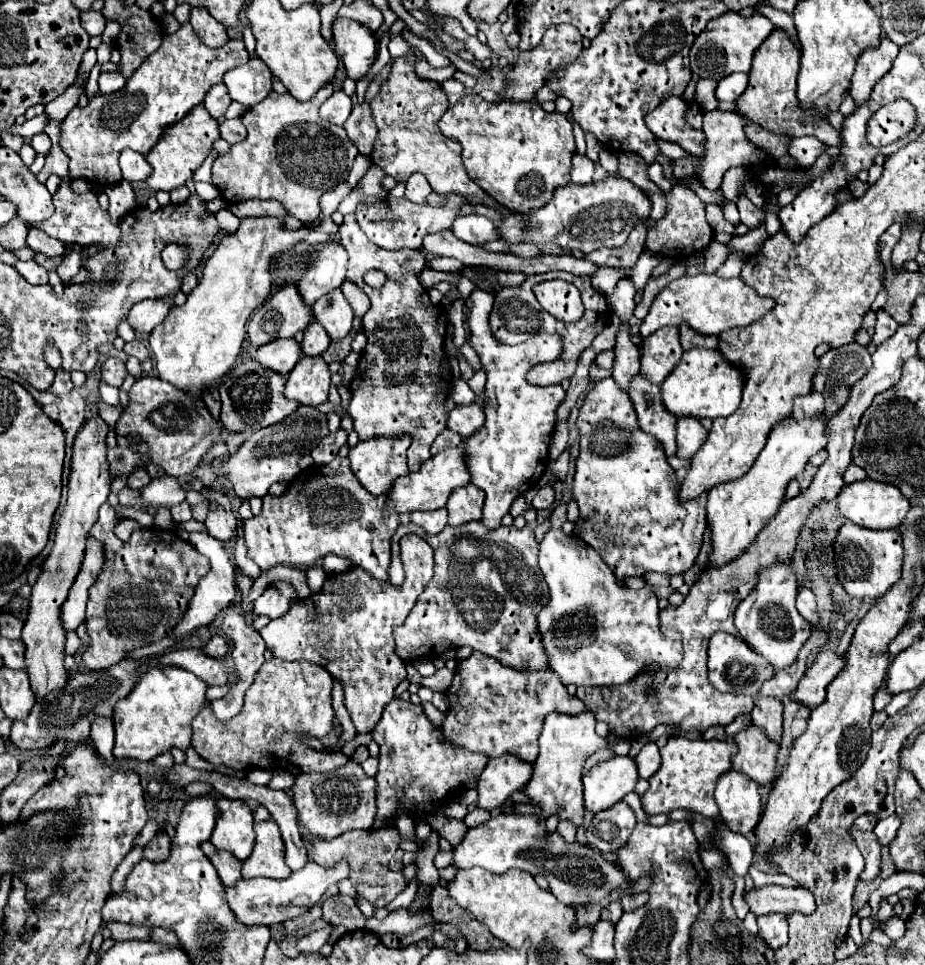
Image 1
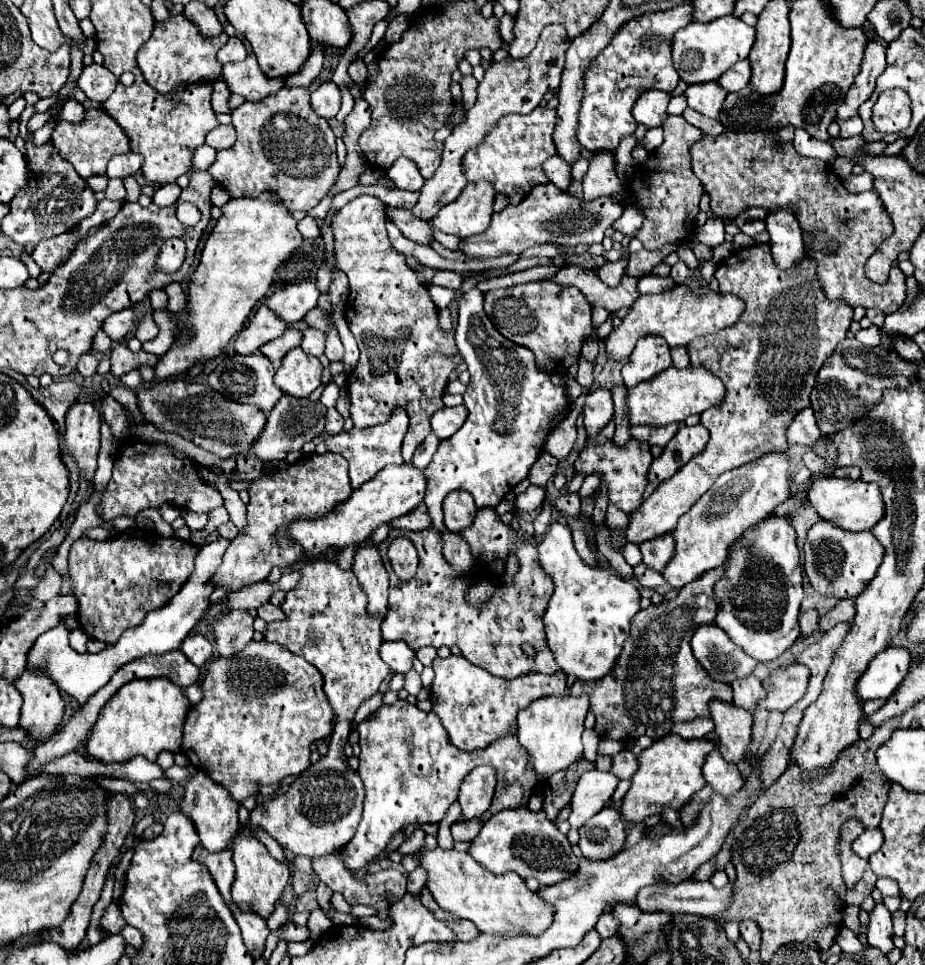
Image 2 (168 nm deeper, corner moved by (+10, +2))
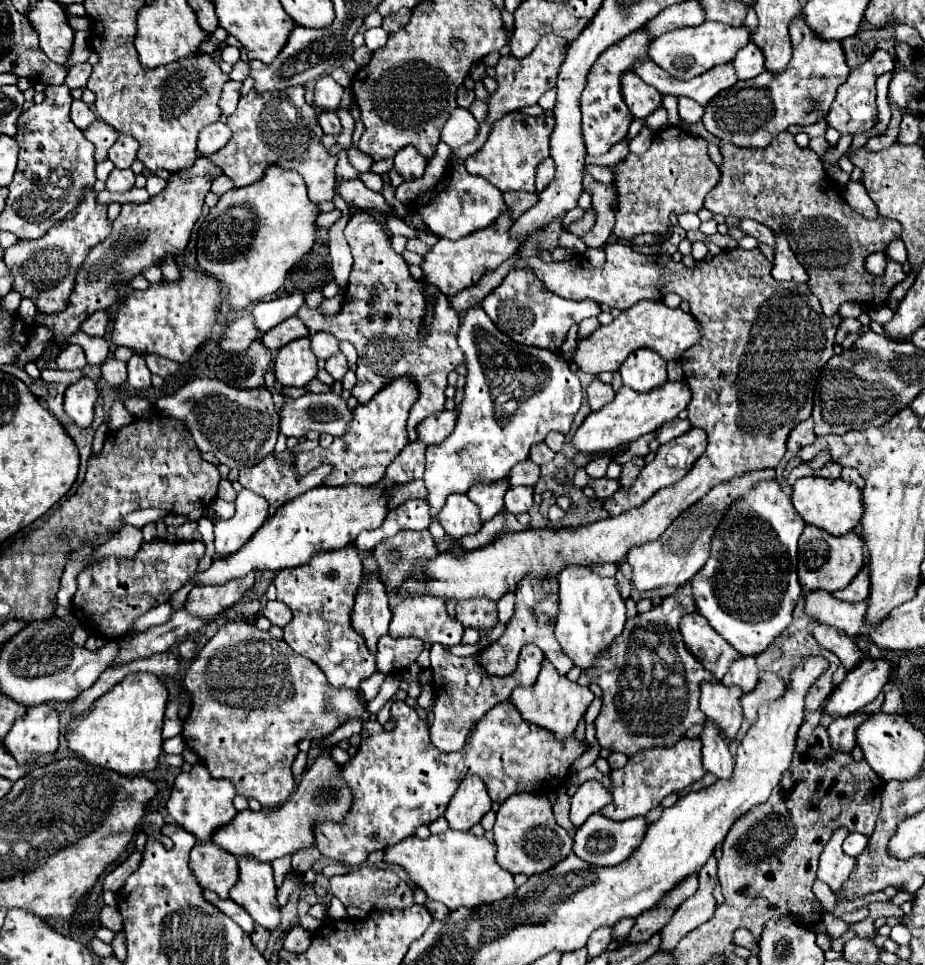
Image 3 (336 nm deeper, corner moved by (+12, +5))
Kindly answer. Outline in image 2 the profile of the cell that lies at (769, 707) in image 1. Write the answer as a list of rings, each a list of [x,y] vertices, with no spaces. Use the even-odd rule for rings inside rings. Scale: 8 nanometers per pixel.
[[[754,675],[744,677],[740,681],[732,681],[732,689],[734,689],[734,705],[748,711],[756,711],[758,701],[764,699],[764,687],[760,679]]]

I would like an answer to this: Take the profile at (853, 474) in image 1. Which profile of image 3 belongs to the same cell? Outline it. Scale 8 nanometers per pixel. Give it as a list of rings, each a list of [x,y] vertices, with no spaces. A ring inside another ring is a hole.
[[[842,468],[842,480],[844,480],[844,482],[850,482],[850,484],[854,484],[854,486],[858,486],[860,490],[862,490],[862,486],[864,486],[862,476],[860,476],[858,470],[854,470],[854,468]]]

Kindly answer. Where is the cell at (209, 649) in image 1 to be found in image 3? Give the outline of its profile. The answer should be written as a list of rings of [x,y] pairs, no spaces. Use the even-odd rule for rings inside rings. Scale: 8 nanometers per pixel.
[[[184,640],[178,646],[178,658],[180,660],[192,660],[196,656],[196,644],[192,640]]]

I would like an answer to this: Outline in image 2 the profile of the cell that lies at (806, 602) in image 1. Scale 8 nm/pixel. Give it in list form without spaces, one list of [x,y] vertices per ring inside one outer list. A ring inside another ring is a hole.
[[[806,609],[806,611],[800,615],[798,623],[800,623],[800,631],[802,631],[802,635],[810,635],[810,633],[816,629],[818,613],[816,613],[814,609]]]

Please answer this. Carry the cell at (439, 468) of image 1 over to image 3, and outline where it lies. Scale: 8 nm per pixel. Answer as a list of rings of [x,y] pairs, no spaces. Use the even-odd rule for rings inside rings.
[[[384,478],[366,490],[360,486],[318,486],[306,494],[280,506],[272,518],[268,518],[256,534],[246,542],[238,552],[214,558],[212,566],[194,576],[194,584],[226,584],[234,578],[244,578],[248,572],[278,572],[282,568],[294,568],[310,562],[314,552],[322,550],[340,550],[356,540],[362,530],[374,530],[386,518],[388,490],[396,486]]]

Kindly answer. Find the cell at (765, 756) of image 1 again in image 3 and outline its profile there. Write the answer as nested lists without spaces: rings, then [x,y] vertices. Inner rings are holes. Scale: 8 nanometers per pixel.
[[[702,682],[700,710],[714,720],[718,728],[726,732],[728,738],[734,738],[742,724],[742,708],[740,708],[740,688],[724,686],[722,682]]]

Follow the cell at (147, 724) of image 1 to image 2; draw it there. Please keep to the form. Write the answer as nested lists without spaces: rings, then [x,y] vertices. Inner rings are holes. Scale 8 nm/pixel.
[[[168,677],[130,681],[102,707],[92,735],[88,737],[88,755],[102,763],[124,763],[136,755],[156,761],[160,751],[176,753],[182,745],[182,727],[188,709],[190,701],[182,687],[172,683]]]

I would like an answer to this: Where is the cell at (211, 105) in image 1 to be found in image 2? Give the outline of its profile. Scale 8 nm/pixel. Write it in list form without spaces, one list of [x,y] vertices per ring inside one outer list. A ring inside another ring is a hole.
[[[214,81],[212,83],[212,109],[214,113],[230,113],[228,109],[228,87],[224,85],[224,81]]]

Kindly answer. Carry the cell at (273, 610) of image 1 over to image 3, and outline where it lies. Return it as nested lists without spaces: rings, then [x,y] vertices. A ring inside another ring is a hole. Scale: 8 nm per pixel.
[[[274,600],[274,602],[264,604],[264,616],[274,626],[286,626],[292,620],[292,610],[286,604],[282,604],[280,600]]]

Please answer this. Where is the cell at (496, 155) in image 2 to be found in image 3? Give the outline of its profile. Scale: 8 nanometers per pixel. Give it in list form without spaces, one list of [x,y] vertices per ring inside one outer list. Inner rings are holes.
[[[520,112],[504,114],[492,124],[484,146],[466,158],[464,166],[470,174],[482,176],[492,182],[500,192],[536,192],[534,174],[536,166],[550,156],[550,134],[554,130],[552,116],[524,116]]]

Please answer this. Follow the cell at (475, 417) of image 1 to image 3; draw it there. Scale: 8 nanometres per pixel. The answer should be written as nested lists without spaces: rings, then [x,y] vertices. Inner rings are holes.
[[[442,410],[442,414],[434,414],[418,424],[418,440],[426,442],[428,446],[444,442],[454,430],[456,414],[452,410]]]

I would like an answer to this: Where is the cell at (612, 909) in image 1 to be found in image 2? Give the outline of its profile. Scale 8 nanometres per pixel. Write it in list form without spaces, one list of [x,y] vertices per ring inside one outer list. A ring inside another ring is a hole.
[[[608,913],[608,915],[602,915],[602,917],[598,919],[596,931],[600,933],[600,937],[602,937],[602,939],[606,939],[606,937],[614,935],[614,933],[616,933],[616,919],[614,919],[610,913]]]

